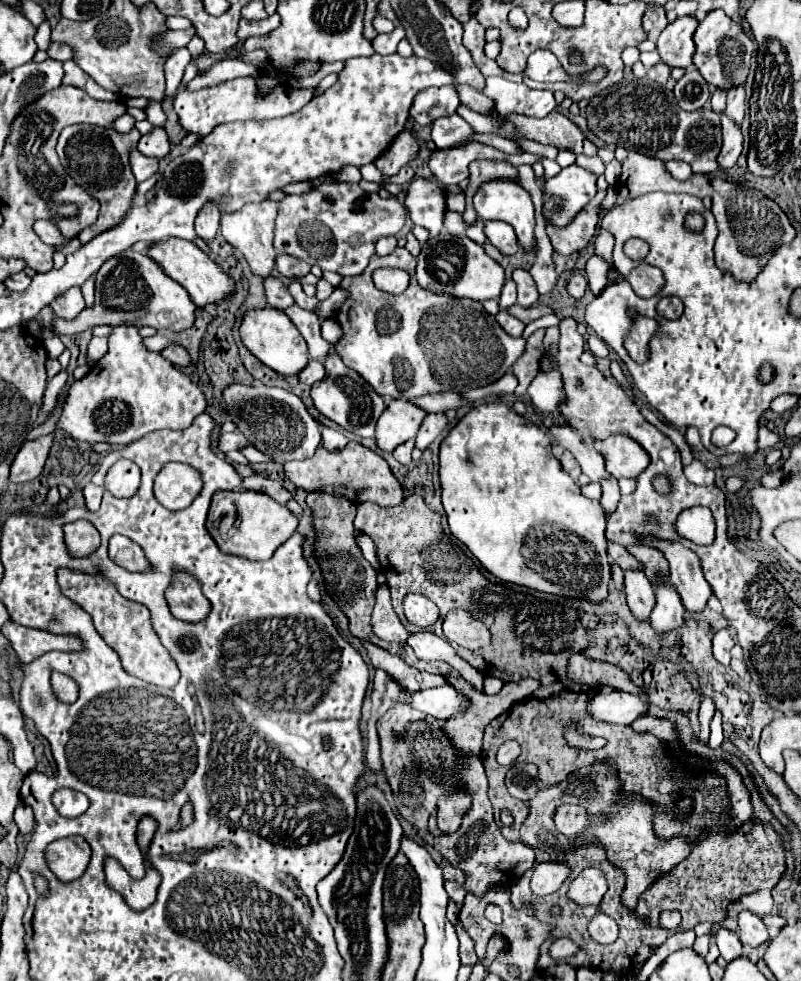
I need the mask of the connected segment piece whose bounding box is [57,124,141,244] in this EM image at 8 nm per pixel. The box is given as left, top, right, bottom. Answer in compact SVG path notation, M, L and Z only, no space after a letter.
M89 124L67 126L61 132L59 142L57 142L57 154L59 154L63 168L83 190L87 190L93 198L97 198L101 202L97 222L93 226L85 228L83 232L79 232L79 236L77 236L83 244L93 240L97 234L119 226L119 222L127 216L127 210L133 206L137 182L135 182L135 176L129 166L129 152L137 146L139 138L141 138L141 134L137 128L133 128L127 134L121 134L121 132L117 134L115 130L89 126Z

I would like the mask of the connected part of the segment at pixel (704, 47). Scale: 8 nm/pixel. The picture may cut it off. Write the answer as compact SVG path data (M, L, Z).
M713 10L709 12L697 26L695 34L695 56L693 56L693 64L697 66L697 70L701 72L701 76L717 90L731 90L731 86L743 86L751 68L751 56L755 52L755 44L751 42L751 38L743 32L741 24L731 20L727 14L723 14L723 10Z

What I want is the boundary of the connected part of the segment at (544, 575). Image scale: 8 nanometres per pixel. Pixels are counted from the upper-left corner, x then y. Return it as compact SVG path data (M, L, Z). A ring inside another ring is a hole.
M505 394L505 396L499 396L497 400L471 406L471 410L457 422L457 426L445 436L445 440L439 446L439 480L441 480L441 490L443 490L443 508L447 512L451 534L457 540L461 540L481 560L481 564L503 582L521 584L521 586L549 592L549 594L567 594L567 596L589 598L593 602L605 600L609 580L611 580L611 566L607 562L607 540L605 540L607 514L603 512L603 508L597 500L589 500L589 498L581 496L579 486L571 480L569 474L565 474L561 470L561 462L551 452L551 438L541 428L537 428L533 422L519 416L509 404L513 404L513 398Z

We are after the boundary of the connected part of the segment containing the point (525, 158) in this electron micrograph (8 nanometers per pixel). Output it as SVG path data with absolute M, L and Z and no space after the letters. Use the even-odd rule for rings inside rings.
M467 144L467 146L459 146L459 148L451 148L451 150L435 150L431 154L431 162L429 168L435 174L435 178L445 186L457 186L461 180L465 180L469 176L469 162L477 160L477 158L487 158L487 160L507 160L511 162L515 168L521 164L535 164L541 162L543 156L539 154L505 154L501 150L495 150L491 146L483 146L483 144Z

